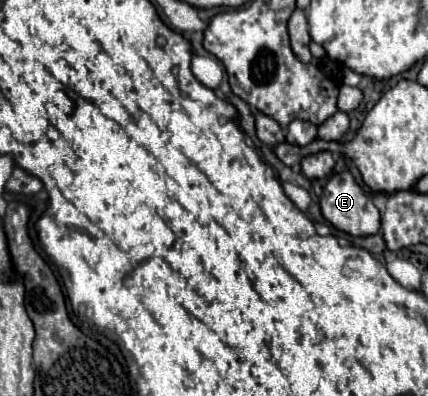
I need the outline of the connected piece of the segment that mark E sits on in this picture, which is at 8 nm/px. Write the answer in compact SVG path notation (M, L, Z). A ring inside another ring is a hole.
M349 170L329 176L327 184L323 186L323 194L319 196L319 206L321 206L323 218L329 220L337 230L347 232L349 236L355 236L355 238L357 236L373 236L381 228L379 210L375 208L371 196L365 194L365 190L355 182L355 178Z

